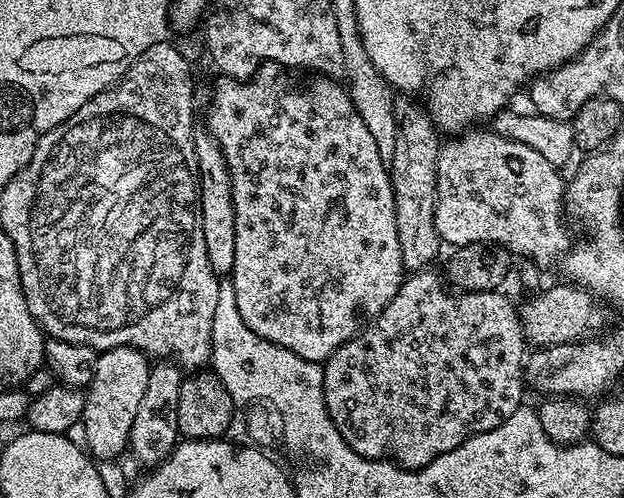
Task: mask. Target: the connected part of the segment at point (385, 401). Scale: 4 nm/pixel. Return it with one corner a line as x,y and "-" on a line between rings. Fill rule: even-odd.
434,268
419,270
411,273
403,281
396,296
392,296
390,303
378,313
377,318
363,326
353,338
340,344
340,348
336,348
336,352
332,352
332,356
323,363
322,387
325,392
325,406
332,418
332,424
336,424
348,448
356,451
361,458
380,458
401,466
403,470
419,470
420,467
436,460
436,456
464,444
472,436
483,434
504,424
508,416
512,416
520,409
523,405
522,386
524,387
522,346
524,347
522,323
518,320
515,303
510,303
502,292
498,290
451,292
439,271
437,274

